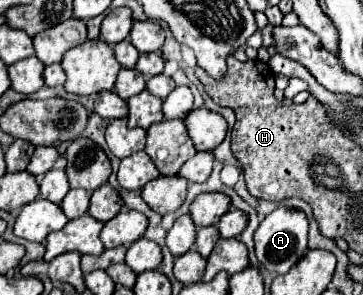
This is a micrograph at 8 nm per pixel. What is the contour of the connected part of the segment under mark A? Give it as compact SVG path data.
M278 207L270 215L266 215L260 223L260 227L254 233L254 247L256 247L256 257L262 263L264 269L268 269L272 275L286 273L292 265L302 259L308 251L308 219L302 211L296 209L286 209Z

